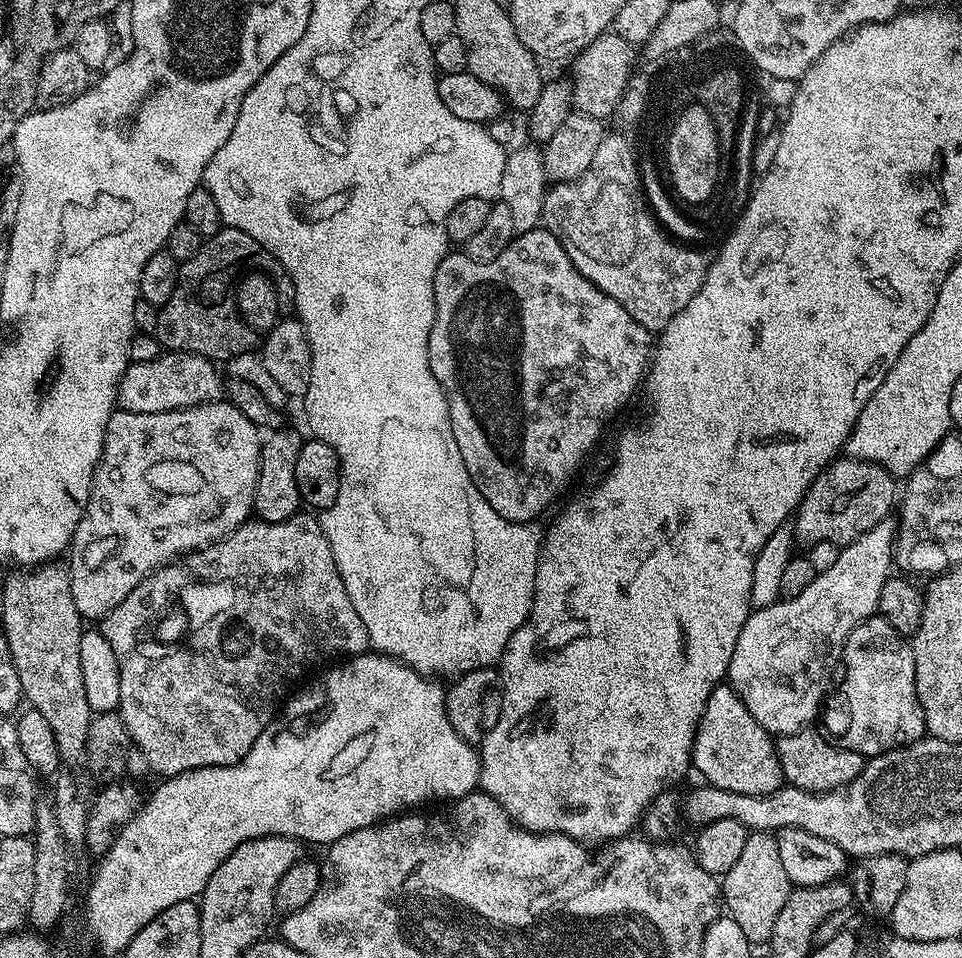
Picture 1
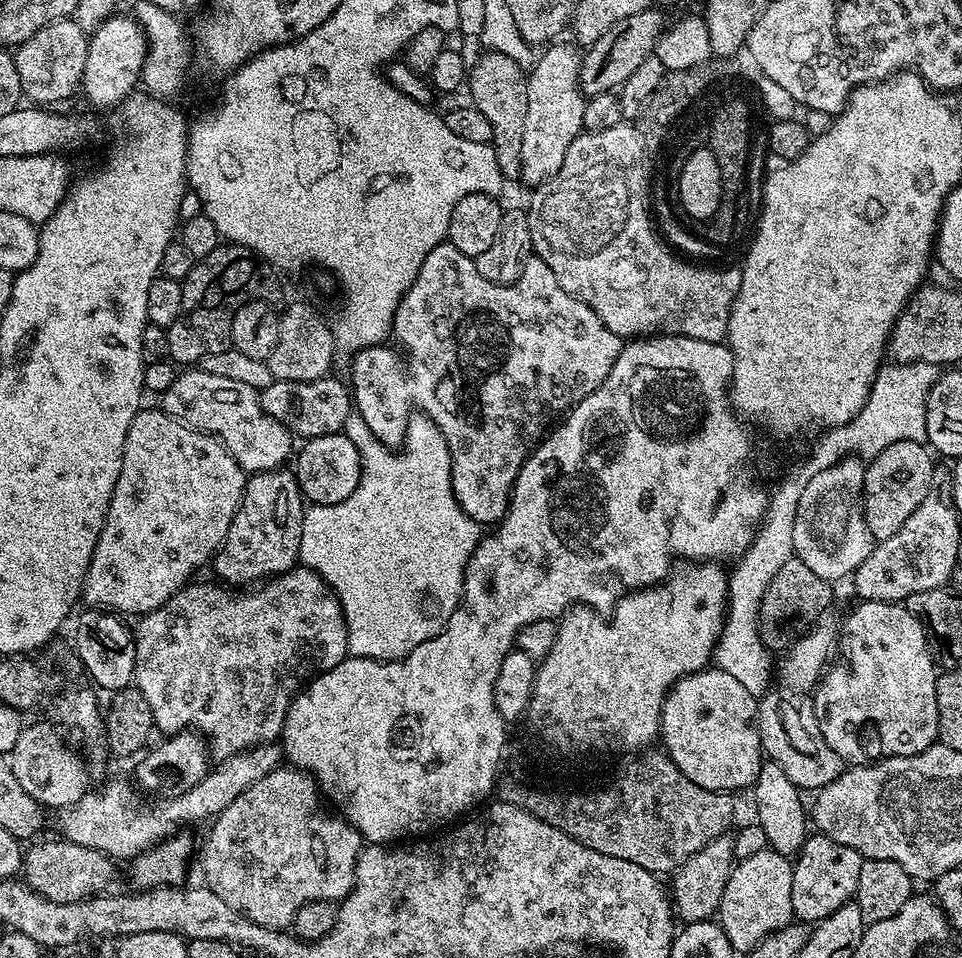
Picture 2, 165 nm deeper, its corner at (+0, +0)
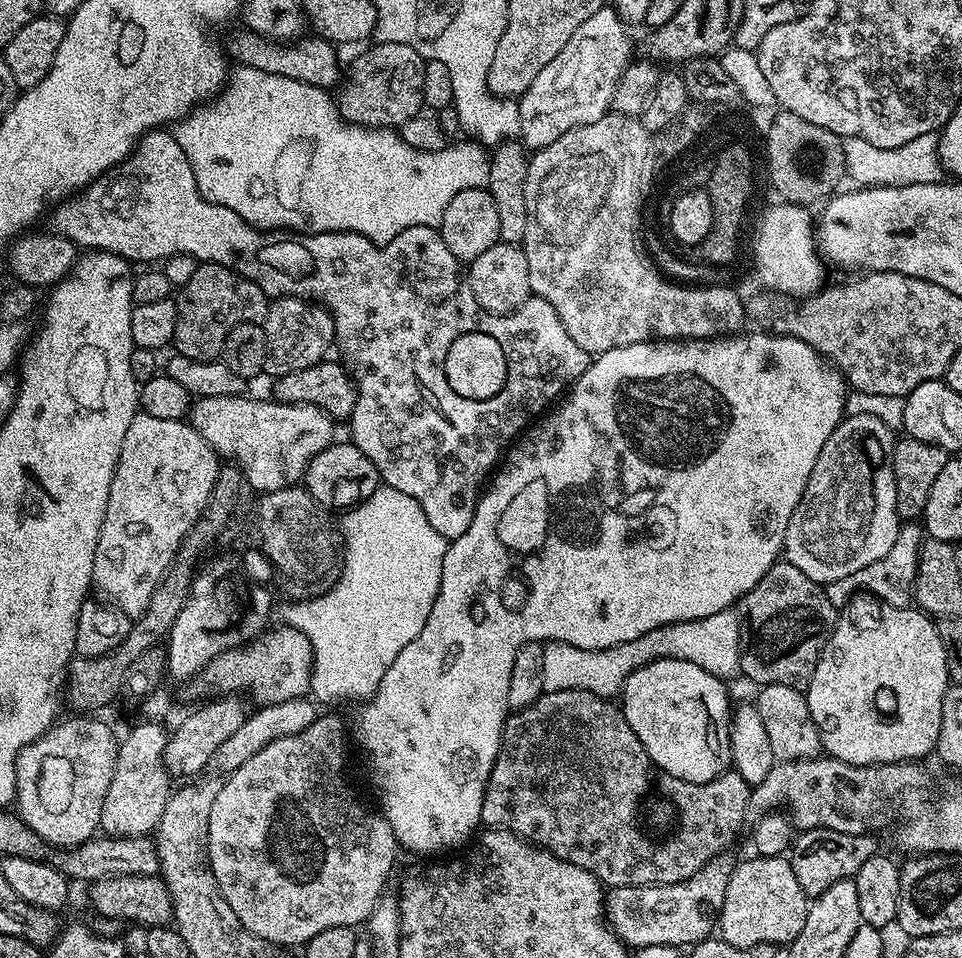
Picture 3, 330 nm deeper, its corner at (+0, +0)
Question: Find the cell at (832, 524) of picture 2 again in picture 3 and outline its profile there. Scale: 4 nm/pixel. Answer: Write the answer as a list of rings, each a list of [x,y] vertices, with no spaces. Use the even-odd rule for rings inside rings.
[[[870,414],[845,415],[834,434],[826,438],[826,446],[822,446],[822,454],[818,454],[818,462],[814,462],[810,482],[806,482],[806,490],[790,518],[790,526],[786,526],[782,553],[787,563],[798,566],[798,570],[815,584],[827,586],[838,582],[838,578],[846,578],[846,574],[854,574],[854,570],[878,562],[878,558],[884,557],[890,546],[894,546],[894,538],[898,538],[902,527],[902,517],[896,513],[893,447],[893,429]]]

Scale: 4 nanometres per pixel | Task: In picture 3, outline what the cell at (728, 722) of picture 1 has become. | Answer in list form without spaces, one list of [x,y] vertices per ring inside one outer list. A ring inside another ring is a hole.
[[[651,660],[626,678],[622,689],[622,711],[646,754],[662,771],[686,782],[705,784],[723,774],[732,764],[730,730],[734,708],[731,703],[728,705],[728,692],[724,688],[727,688],[725,681],[702,670],[702,666],[694,666],[694,662]]]

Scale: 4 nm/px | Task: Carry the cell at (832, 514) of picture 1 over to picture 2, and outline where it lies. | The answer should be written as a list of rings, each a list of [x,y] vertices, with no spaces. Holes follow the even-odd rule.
[[[911,440],[894,442],[867,461],[864,470],[862,507],[864,521],[873,541],[879,542],[890,538],[890,534],[896,534],[902,522],[906,522],[906,518],[910,518],[910,514],[918,510],[918,502],[922,502],[922,498],[928,496],[933,487],[931,455],[933,456],[933,453],[921,441]]]

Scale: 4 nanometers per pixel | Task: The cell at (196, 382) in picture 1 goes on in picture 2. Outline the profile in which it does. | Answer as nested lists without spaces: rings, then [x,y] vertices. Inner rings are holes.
[[[188,366],[177,371],[174,382],[159,393],[158,400],[159,411],[173,416],[188,428],[216,437],[245,473],[282,468],[293,459],[293,433],[282,426],[282,422],[271,420],[262,410],[259,391],[242,382],[210,374],[203,366]]]

